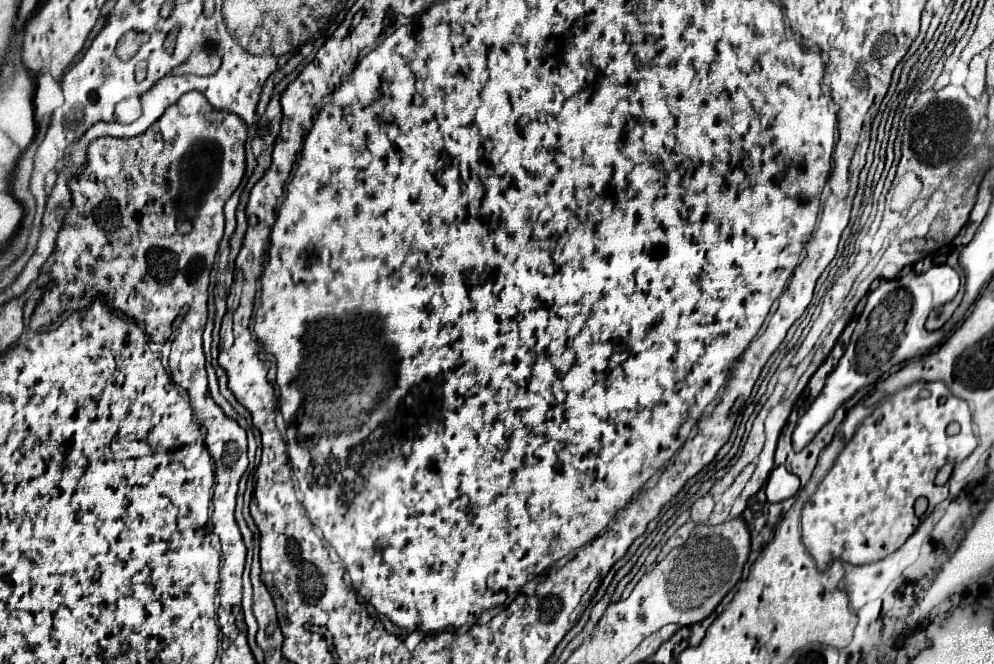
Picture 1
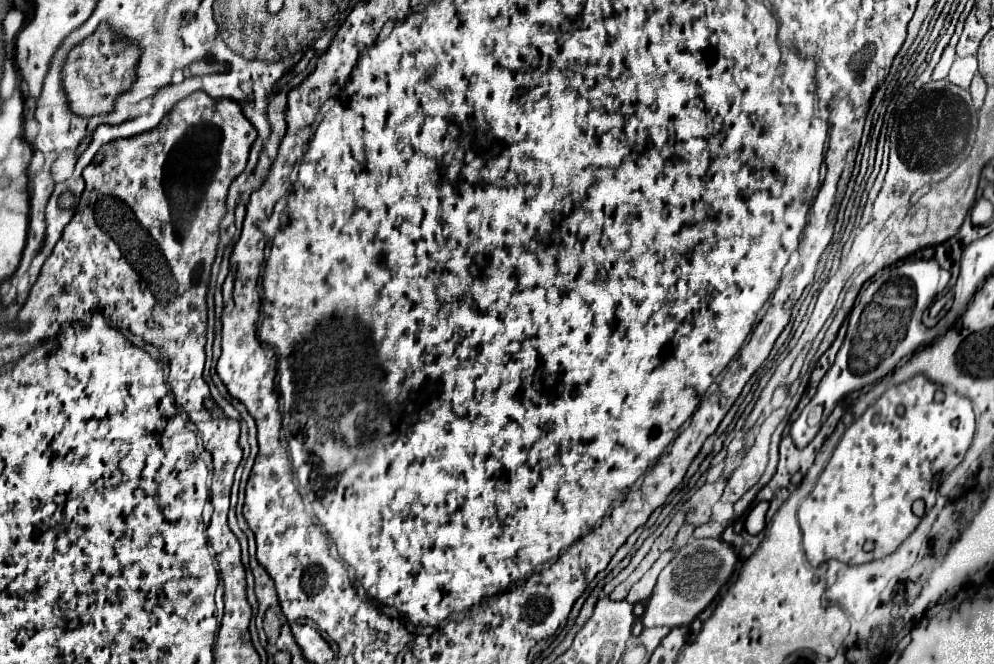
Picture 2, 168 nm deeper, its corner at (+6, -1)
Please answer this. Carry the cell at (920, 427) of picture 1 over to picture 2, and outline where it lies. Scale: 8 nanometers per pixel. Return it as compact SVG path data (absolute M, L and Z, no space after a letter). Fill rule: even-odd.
M914 376L914 378L910 378L908 382L902 382L902 384L898 384L898 386L890 386L890 388L878 398L878 402L872 404L872 406L870 406L858 420L854 420L854 424L844 432L844 436L842 436L838 448L834 450L834 454L832 454L832 458L830 458L830 462L828 462L828 466L826 466L826 470L820 474L818 484L814 486L812 494L802 502L802 506L800 506L800 510L798 510L798 520L800 520L802 534L804 534L804 550L806 550L808 562L810 562L814 568L820 566L822 562L828 562L828 560L838 560L838 562L844 562L844 564L864 564L864 562L870 562L870 560L884 558L884 556L892 554L892 552L914 532L914 528L916 528L918 522L920 522L920 518L912 514L912 502L914 502L914 500L924 500L924 502L926 502L926 508L932 508L932 506L934 506L934 502L936 502L936 490L934 490L932 482L934 482L936 474L942 472L942 476L944 476L944 474L948 474L950 470L954 470L954 468L962 462L964 454L968 452L968 448L970 448L970 444L972 444L972 436L974 436L974 410L972 410L972 402L970 402L966 396L956 394L952 388L942 388L942 386L934 384L934 382L930 382L926 376ZM936 390L942 390L942 392L944 392L944 400L942 400L942 402L936 402L936 400L934 400ZM866 540L874 540L874 542L876 542L876 550L874 550L874 552L864 552L864 550L862 550L862 546L864 546Z

